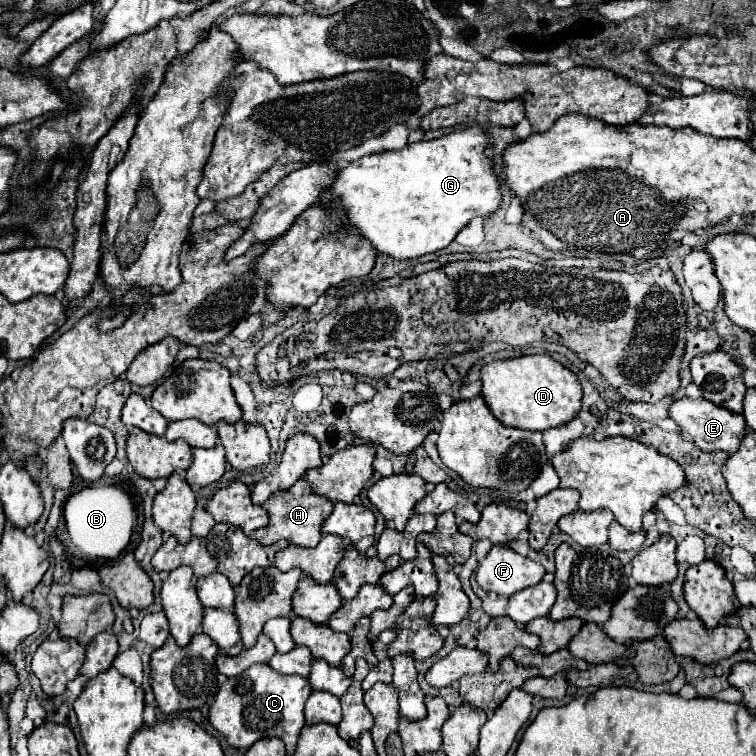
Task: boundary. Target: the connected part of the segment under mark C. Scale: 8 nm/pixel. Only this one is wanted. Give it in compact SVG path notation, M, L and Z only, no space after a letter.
M252 665L220 687L216 701L210 707L210 723L226 735L228 743L236 749L248 749L264 737L280 737L286 743L286 753L292 755L304 727L304 703L310 693L312 687L306 677L282 675L270 665Z

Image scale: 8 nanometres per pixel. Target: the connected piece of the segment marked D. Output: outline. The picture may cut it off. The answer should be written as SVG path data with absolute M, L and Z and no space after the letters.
M524 355L506 361L492 361L482 367L482 397L494 417L506 427L546 431L570 423L582 407L582 387L568 367L548 355Z

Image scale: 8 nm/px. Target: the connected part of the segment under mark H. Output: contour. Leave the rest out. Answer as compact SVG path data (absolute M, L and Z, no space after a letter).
M298 479L290 489L286 491L278 491L276 495L272 495L266 503L264 509L270 515L270 523L266 527L262 527L260 531L256 531L256 539L262 545L272 545L280 539L290 541L292 545L298 547L316 547L320 541L320 529L324 519L332 513L334 503L322 495L316 495L310 487L310 483L306 479Z

